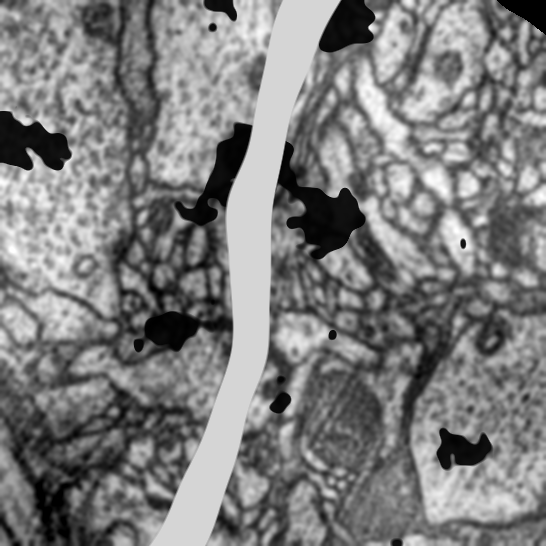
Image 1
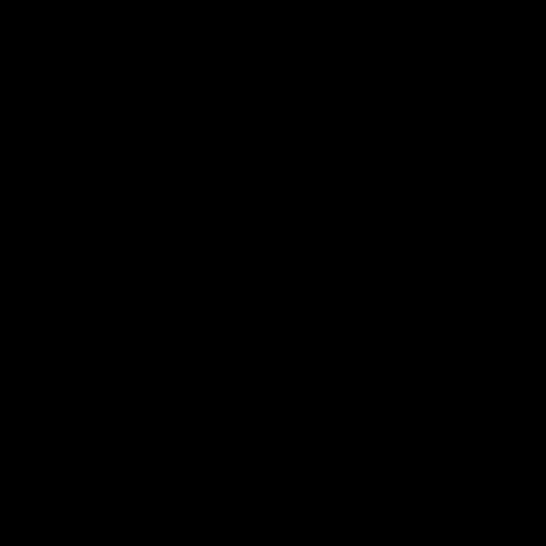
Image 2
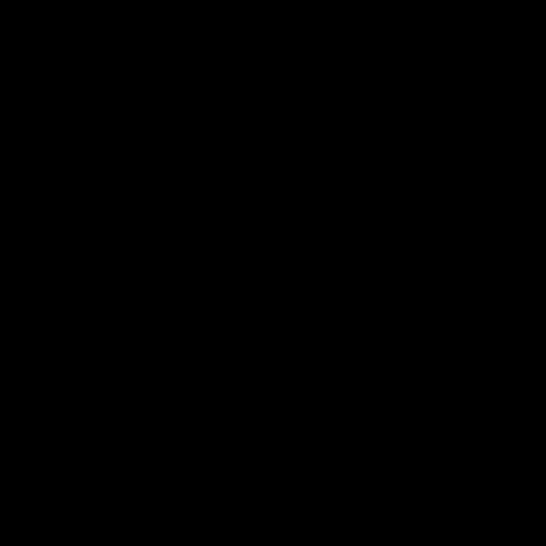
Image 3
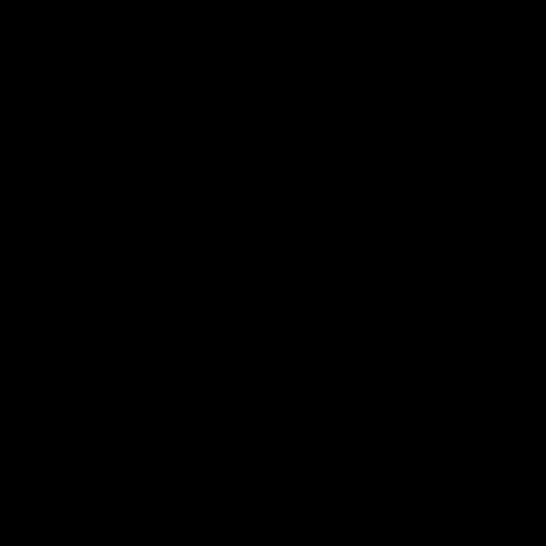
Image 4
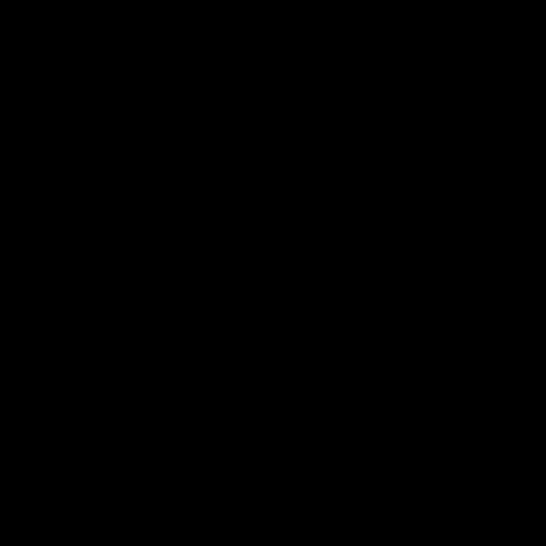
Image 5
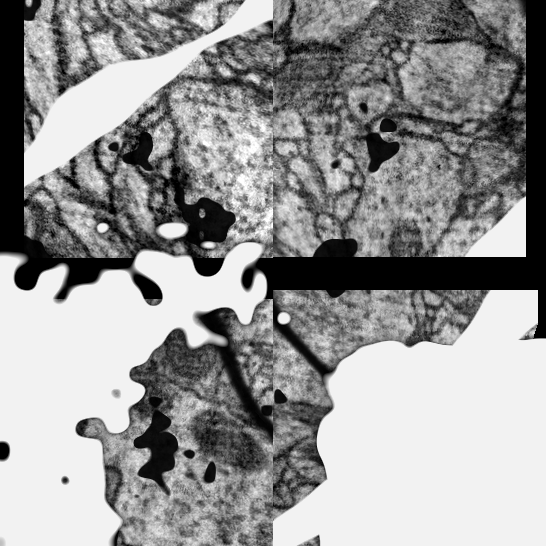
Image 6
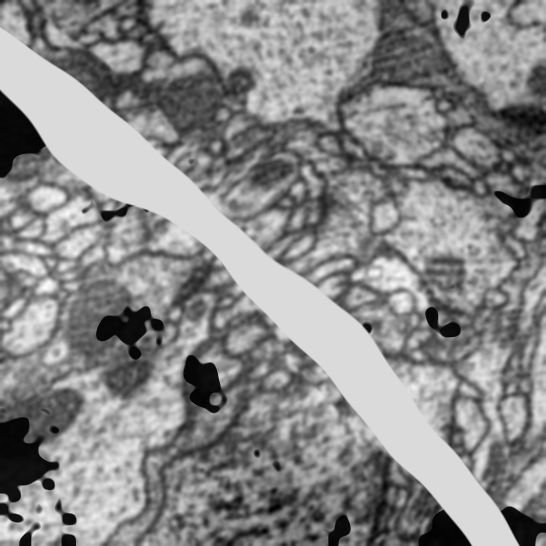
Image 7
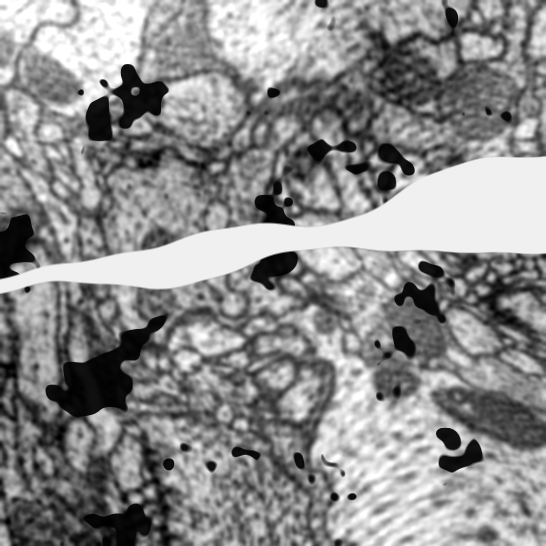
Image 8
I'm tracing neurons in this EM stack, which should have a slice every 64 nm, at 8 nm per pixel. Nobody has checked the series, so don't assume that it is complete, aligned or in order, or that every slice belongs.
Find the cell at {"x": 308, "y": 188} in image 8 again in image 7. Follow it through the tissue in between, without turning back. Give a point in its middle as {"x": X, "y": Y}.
{"x": 261, "y": 188}

